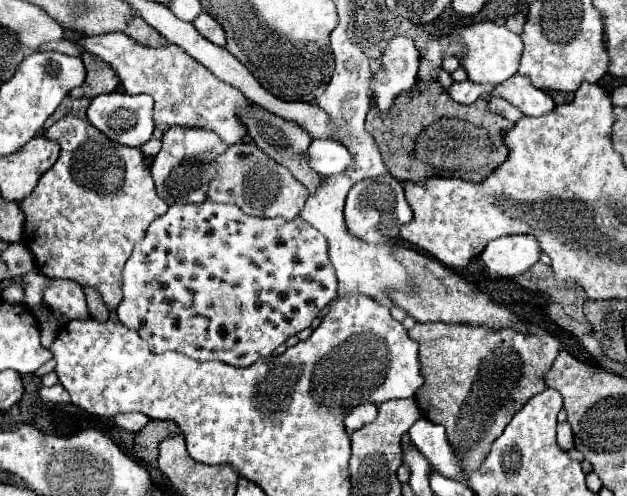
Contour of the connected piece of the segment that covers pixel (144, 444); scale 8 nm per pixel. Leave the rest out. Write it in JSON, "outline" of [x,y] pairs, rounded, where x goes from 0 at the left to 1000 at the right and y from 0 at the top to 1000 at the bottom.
{"outline":[[[241,847],[228,867],[215,875],[215,919],[225,931],[247,931],[254,919],[254,895],[276,879],[285,875],[285,863],[273,847]]]}

